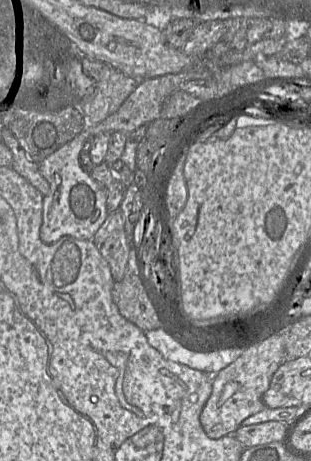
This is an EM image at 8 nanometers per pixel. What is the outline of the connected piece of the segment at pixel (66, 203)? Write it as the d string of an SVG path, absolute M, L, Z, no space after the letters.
M83 132L79 133L39 164L42 176L50 185L49 193L43 199L43 220L40 228L40 237L45 244L53 244L66 236L92 240L109 214L105 189L80 165L80 154L86 143L84 135Z

